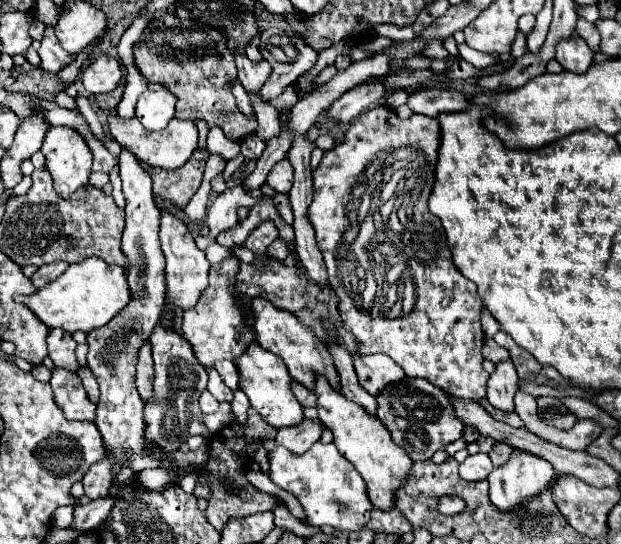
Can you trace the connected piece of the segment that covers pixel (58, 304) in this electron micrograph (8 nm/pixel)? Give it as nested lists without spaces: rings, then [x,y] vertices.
[[[85,258],[83,262],[71,264],[59,278],[49,282],[45,288],[31,296],[21,296],[17,302],[29,306],[41,322],[49,328],[63,328],[67,332],[89,332],[105,326],[119,310],[129,304],[131,290],[125,278],[125,268],[105,264],[101,258]]]

